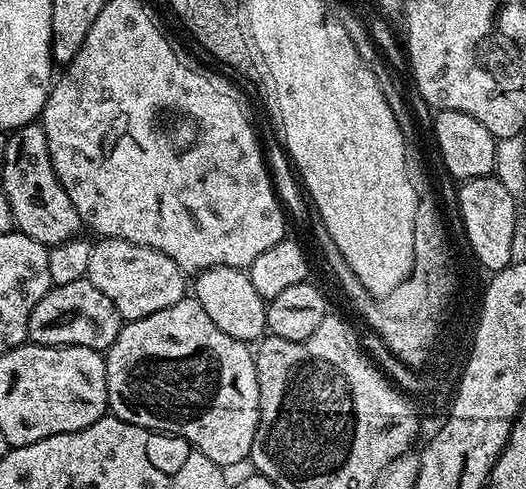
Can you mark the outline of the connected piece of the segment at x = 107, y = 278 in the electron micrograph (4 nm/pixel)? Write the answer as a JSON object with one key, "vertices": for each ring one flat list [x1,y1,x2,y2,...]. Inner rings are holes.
{"vertices":[[103,237,93,245,91,263,87,263,87,280,111,299,115,311,126,322,155,315,155,311,163,311,187,297,186,274,174,261,151,247,127,239]]}

